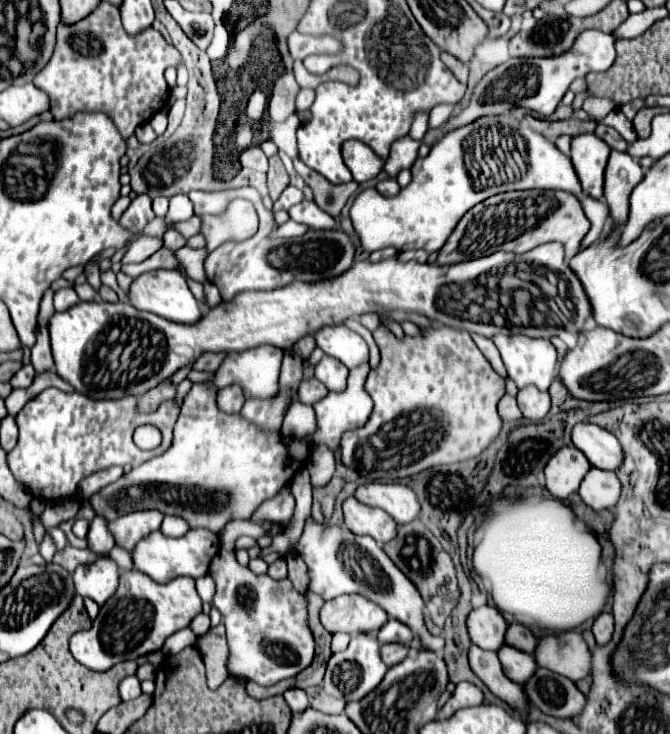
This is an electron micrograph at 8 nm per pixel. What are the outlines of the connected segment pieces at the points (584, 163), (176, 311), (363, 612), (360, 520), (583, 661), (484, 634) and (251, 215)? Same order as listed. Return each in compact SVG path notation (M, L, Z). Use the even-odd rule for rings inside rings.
M594 133L572 139L572 165L586 195L594 199L604 197L604 169L610 147Z
M158 269L158 271L142 273L140 277L136 277L132 287L130 287L130 305L134 305L140 311L150 311L150 313L154 313L158 317L164 317L168 321L182 323L182 325L198 323L198 319L202 319L200 303L192 295L186 277L176 269L172 269L172 271Z
M340 595L326 601L320 619L330 633L344 631L348 635L376 633L388 621L386 611L362 595Z
M350 497L342 505L344 523L354 535L370 535L378 545L386 545L398 535L396 521L378 507L362 505L358 499Z
M578 631L542 637L534 657L540 667L568 677L574 683L592 675L592 655Z
M492 605L478 607L468 615L470 639L480 649L490 649L496 653L506 643L506 629L508 621Z
M236 199L230 203L226 213L214 217L202 217L202 231L208 231L208 251L214 251L230 237L252 237L258 229L258 217L254 205Z

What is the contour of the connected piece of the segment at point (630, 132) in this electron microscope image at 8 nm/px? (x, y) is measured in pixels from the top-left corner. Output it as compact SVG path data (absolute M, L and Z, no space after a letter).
M619 109L610 112L599 123L618 129L618 131L622 133L622 137L624 137L628 143L636 141L636 133L634 133L632 122L629 121Z

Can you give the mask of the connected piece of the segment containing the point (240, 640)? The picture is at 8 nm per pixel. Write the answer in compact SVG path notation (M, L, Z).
M226 549L216 553L208 573L216 581L212 605L222 613L226 625L230 675L268 687L282 679L296 677L312 665L316 641L308 625L308 601L292 587L290 579L276 581L270 575L256 575L250 567L238 563L234 551Z

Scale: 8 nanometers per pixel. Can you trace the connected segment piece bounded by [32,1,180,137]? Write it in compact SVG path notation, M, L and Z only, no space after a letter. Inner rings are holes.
M102 1L88 17L74 25L60 23L56 33L56 47L46 63L46 67L34 75L34 85L50 97L50 113L54 119L72 117L78 111L102 111L106 113L122 137L132 137L138 125L148 123L158 111L168 103L168 83L164 79L164 69L174 67L180 61L180 53L166 43L160 31L144 29L142 33L128 35L120 23L120 11L116 5Z

